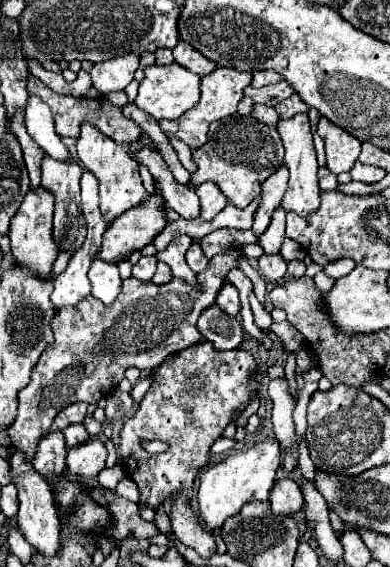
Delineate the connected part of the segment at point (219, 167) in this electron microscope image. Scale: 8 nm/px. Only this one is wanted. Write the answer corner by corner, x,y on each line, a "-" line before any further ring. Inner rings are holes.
233,115
219,119
209,127
209,141
193,153
197,171
191,175
191,183
201,185
203,181
213,181
231,205
247,207
259,193
259,185
276,171
275,147
283,147
275,127
265,125
255,117

